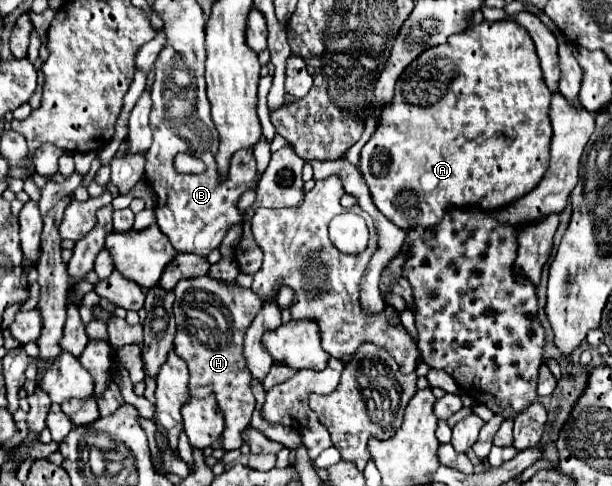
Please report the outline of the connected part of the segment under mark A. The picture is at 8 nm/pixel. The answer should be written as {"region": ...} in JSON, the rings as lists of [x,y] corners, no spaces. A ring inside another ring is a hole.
{"region":[[[483,20],[477,26],[469,26],[463,32],[449,36],[449,42],[445,46],[439,44],[439,46],[427,48],[425,52],[421,52],[421,56],[417,56],[417,60],[413,60],[413,64],[397,80],[393,100],[383,108],[377,130],[373,132],[373,136],[361,150],[359,166],[361,166],[361,174],[367,182],[367,186],[371,190],[375,206],[399,228],[411,230],[415,226],[429,228],[429,226],[435,226],[437,222],[441,222],[443,212],[449,204],[455,204],[459,208],[479,204],[483,210],[495,210],[501,206],[509,206],[511,202],[529,194],[537,186],[537,182],[543,180],[543,176],[549,168],[549,144],[551,144],[549,100],[551,100],[551,92],[545,88],[545,80],[541,80],[541,66],[539,66],[539,58],[535,54],[535,44],[533,44],[531,36],[527,34],[527,30],[521,28],[519,24],[515,24],[513,20],[499,20],[499,22]],[[421,62],[425,64],[425,70],[419,66]]]}

